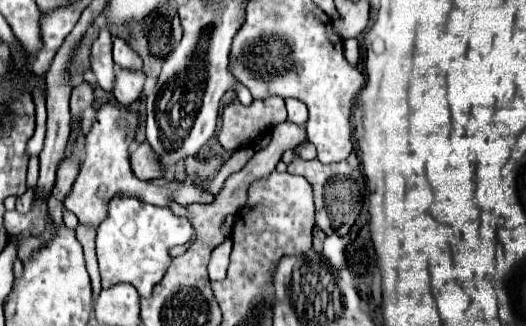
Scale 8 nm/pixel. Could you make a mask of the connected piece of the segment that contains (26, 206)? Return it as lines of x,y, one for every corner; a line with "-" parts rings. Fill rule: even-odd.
28,188
26,194
18,198
18,203
16,203
16,210
18,212
25,214
30,210
33,198
35,196
33,194
34,189

